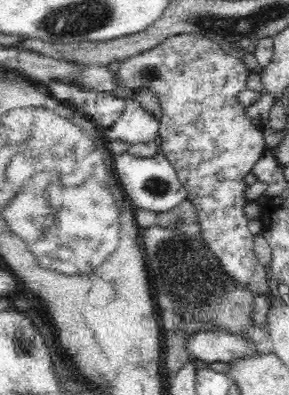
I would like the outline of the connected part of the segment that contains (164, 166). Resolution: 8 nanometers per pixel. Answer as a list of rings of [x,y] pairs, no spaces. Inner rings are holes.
[[[128,152],[116,154],[113,156],[113,166],[124,191],[123,195],[127,196],[135,208],[162,213],[188,200],[187,191],[180,183],[175,167],[160,152],[152,157],[130,155]]]

